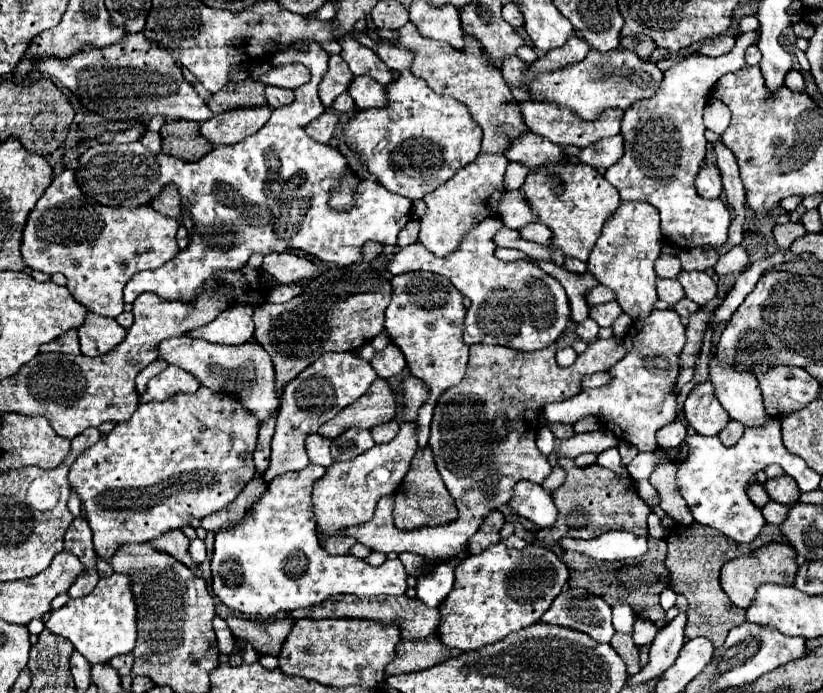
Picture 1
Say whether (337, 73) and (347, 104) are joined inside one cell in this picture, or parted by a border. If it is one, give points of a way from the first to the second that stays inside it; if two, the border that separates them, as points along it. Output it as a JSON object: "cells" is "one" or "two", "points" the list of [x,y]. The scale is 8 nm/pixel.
{"cells":"two","points":[[331,108],[332,103],[334,103],[334,99],[336,99],[338,95],[341,95],[342,93],[348,91]]}

